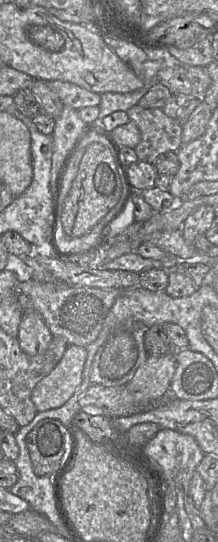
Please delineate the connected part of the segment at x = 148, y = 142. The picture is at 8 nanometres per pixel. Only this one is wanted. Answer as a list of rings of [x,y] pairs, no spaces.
[[[134,105],[127,111],[129,120],[138,127],[141,140],[134,148],[138,160],[153,164],[159,155],[167,151],[177,151],[181,146],[182,125],[175,119],[168,117],[162,109],[146,109]]]

